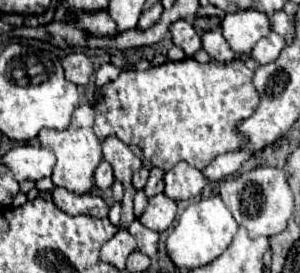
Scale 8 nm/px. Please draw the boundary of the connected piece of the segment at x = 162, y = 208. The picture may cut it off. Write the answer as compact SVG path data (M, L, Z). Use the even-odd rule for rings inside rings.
M157 194L157 196L149 198L149 204L147 204L145 212L139 216L139 220L147 228L151 228L155 232L163 232L173 224L175 214L177 214L177 202L167 198L165 194Z

